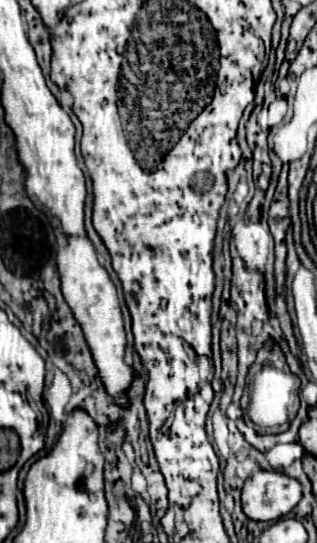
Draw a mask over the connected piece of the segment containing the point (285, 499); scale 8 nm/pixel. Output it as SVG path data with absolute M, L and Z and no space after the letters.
M259 470L241 490L243 512L251 520L277 520L301 500L301 484L275 470Z

